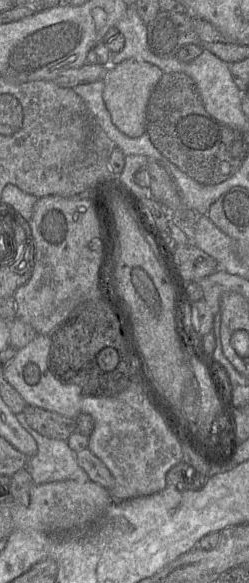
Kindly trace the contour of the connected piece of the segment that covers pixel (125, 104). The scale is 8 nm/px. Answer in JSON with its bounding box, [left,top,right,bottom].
[103,59,163,138]

